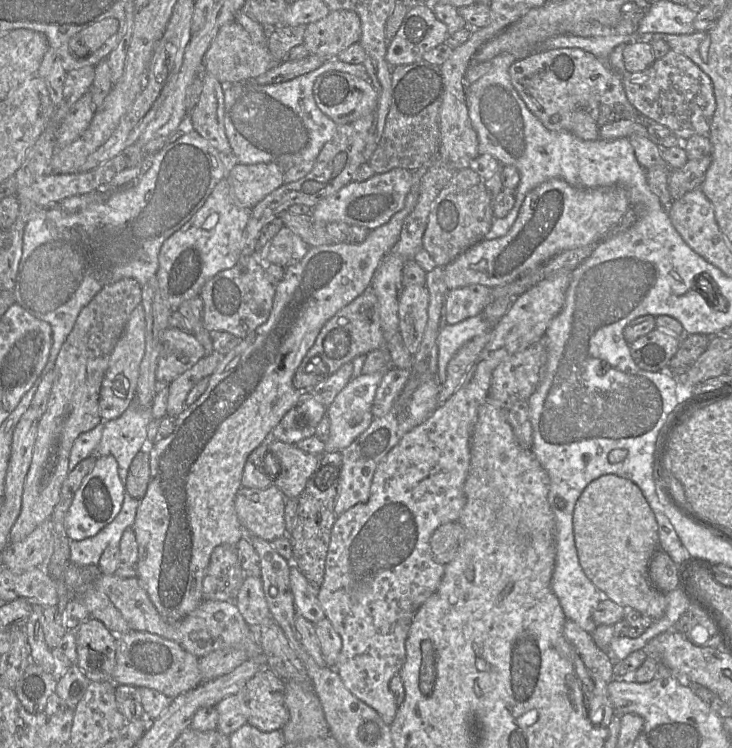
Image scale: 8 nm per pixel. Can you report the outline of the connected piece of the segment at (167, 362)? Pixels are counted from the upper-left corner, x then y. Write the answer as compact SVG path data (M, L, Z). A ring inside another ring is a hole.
M167 328L161 335L157 381L170 384L205 355L204 347L191 332Z

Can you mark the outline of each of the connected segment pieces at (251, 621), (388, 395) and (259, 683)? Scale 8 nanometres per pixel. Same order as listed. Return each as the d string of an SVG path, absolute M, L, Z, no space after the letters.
M246 576L235 605L247 625L253 629L259 627L264 621L272 619L260 577Z
M390 368L383 376L372 404L374 418L383 417L392 409L395 401L403 391L407 380L410 377L410 370Z
M263 668L251 677L239 692L248 708L249 725L262 732L281 730L289 720L285 705L285 681Z

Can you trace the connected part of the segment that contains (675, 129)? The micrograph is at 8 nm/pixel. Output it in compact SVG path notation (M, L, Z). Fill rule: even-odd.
M670 50L642 72L621 76L629 102L643 115L666 126L682 141L694 135L709 137L716 109L712 81L692 60Z

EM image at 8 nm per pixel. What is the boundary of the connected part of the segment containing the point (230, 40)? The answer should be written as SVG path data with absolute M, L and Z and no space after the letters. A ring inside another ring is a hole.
M232 21L222 26L212 40L204 57L203 66L204 71L213 75L221 84L229 85L251 82L279 63L271 55L267 45L254 43L248 32L236 21Z

